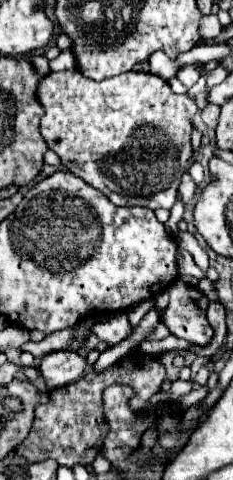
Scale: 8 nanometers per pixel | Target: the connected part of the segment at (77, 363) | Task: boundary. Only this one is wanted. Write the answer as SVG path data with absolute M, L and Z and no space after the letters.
M56 351L56 353L44 355L44 359L40 361L40 373L48 389L56 389L72 383L74 379L80 379L84 373L84 367L86 367L86 361L74 351Z

